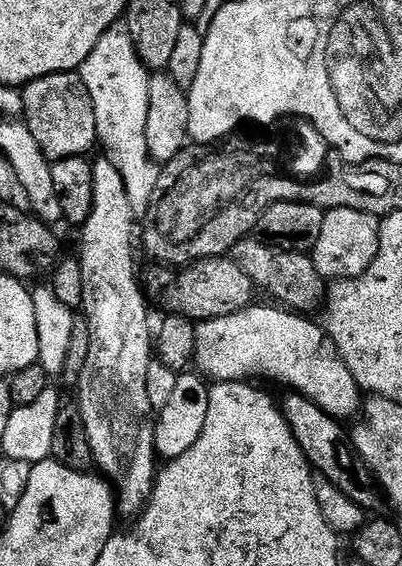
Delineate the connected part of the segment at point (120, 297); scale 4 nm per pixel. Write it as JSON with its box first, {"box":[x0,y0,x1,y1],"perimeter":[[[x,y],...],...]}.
{"box":[77,156,157,519],"perimeter":[[[106,156],[100,157],[100,162],[97,161],[92,165],[93,172],[93,212],[89,212],[89,220],[81,227],[83,234],[83,254],[78,255],[79,263],[81,264],[81,276],[83,277],[83,304],[81,307],[82,317],[87,319],[89,324],[89,360],[85,360],[85,372],[81,372],[81,380],[77,387],[79,400],[77,407],[83,417],[84,432],[87,433],[88,442],[91,445],[94,465],[101,471],[102,477],[110,482],[113,487],[117,510],[120,515],[123,514],[127,518],[134,519],[136,516],[143,513],[147,507],[148,500],[151,499],[151,493],[155,487],[155,479],[157,477],[157,455],[155,452],[155,418],[150,406],[148,393],[146,392],[146,377],[148,375],[149,366],[153,361],[153,326],[147,323],[147,306],[149,307],[148,299],[145,297],[144,287],[135,279],[135,254],[131,251],[131,221],[133,215],[131,205],[129,204],[129,194],[125,192],[125,180],[121,180],[121,174],[117,172],[117,168],[113,168],[111,161]]]}

